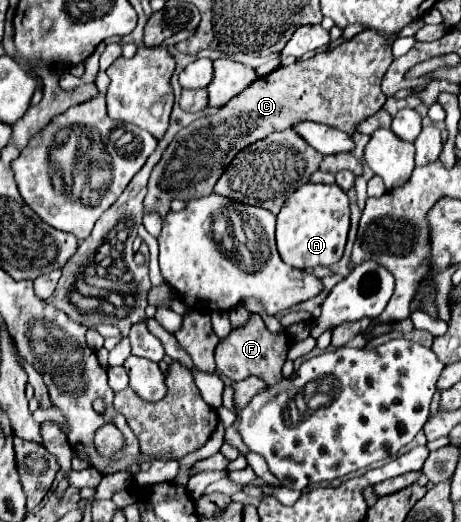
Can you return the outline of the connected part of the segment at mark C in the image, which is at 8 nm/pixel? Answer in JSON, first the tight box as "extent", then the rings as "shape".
{"extent":[144,30,392,216],"shape":[[[366,30],[354,36],[354,40],[330,48],[328,52],[320,52],[304,62],[294,62],[258,78],[216,114],[194,120],[174,136],[152,170],[148,194],[144,198],[146,212],[156,210],[160,216],[166,216],[166,212],[170,212],[170,202],[176,198],[192,200],[208,196],[226,166],[242,148],[302,120],[342,128],[344,132],[354,134],[358,122],[376,114],[384,106],[386,96],[380,90],[380,80],[390,62],[392,46],[386,44],[382,34]]]}

